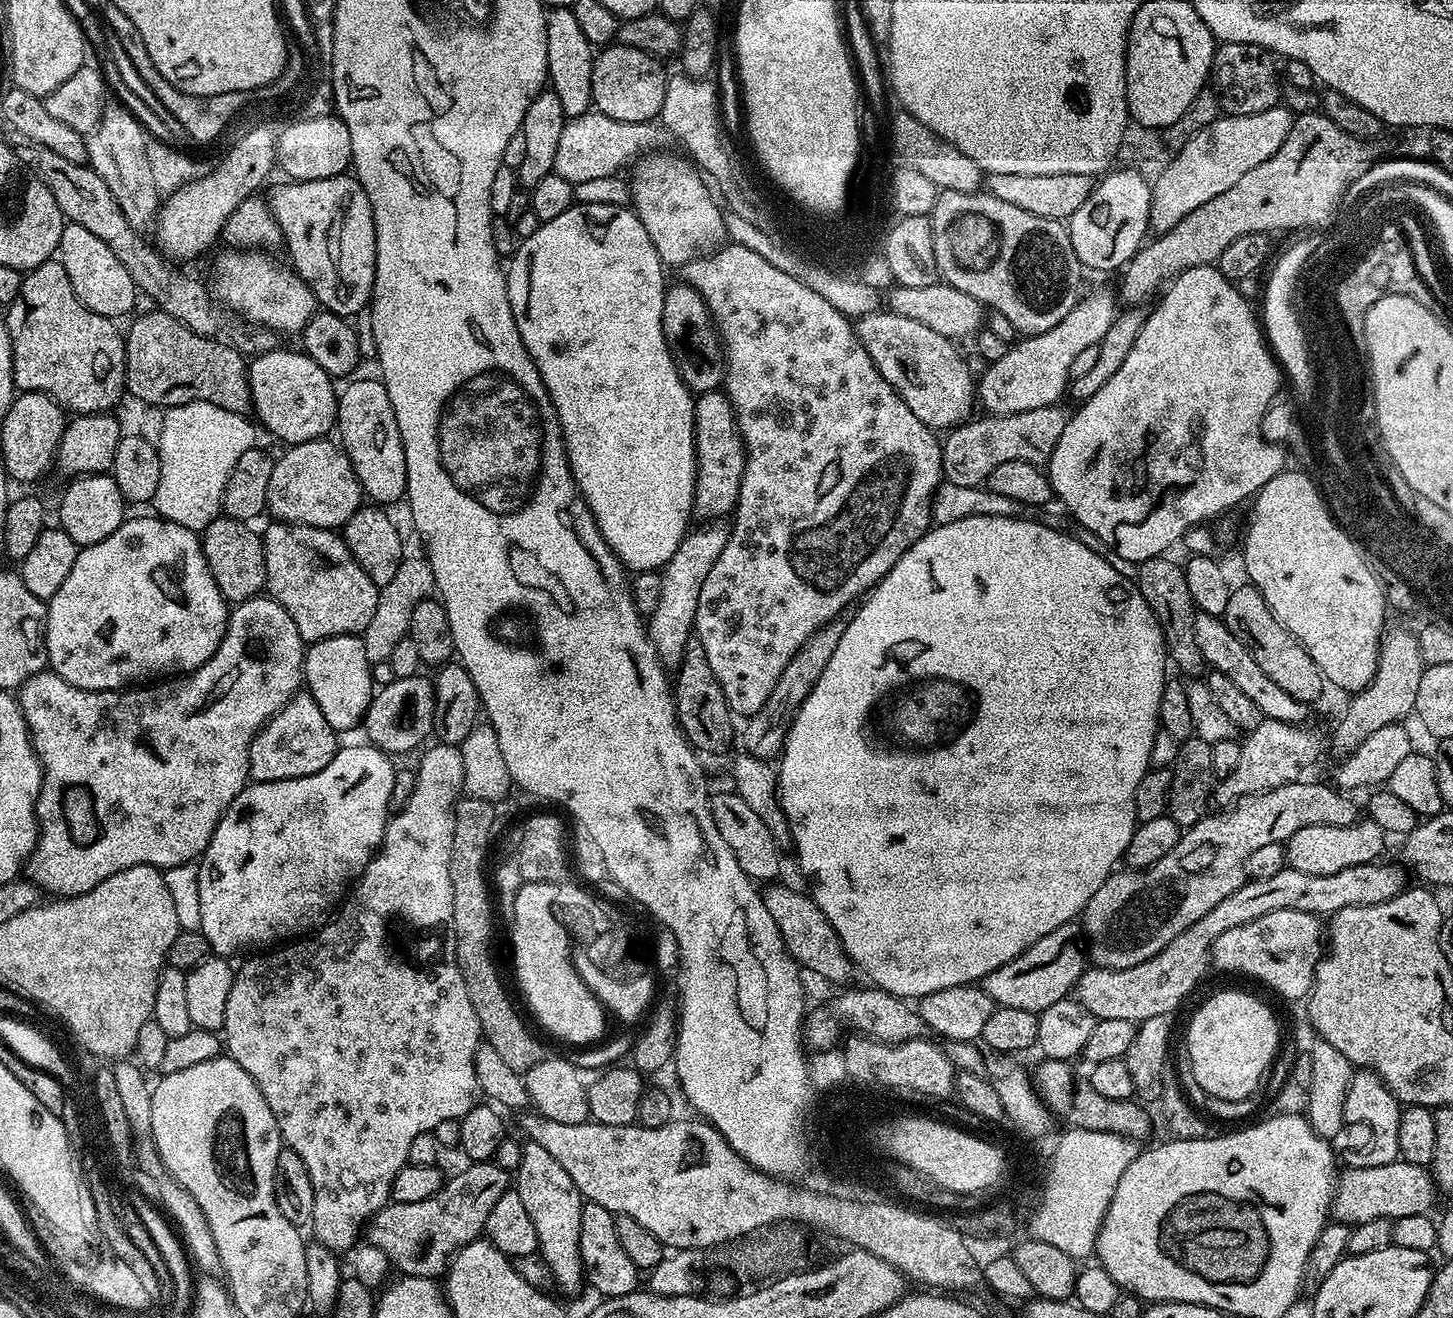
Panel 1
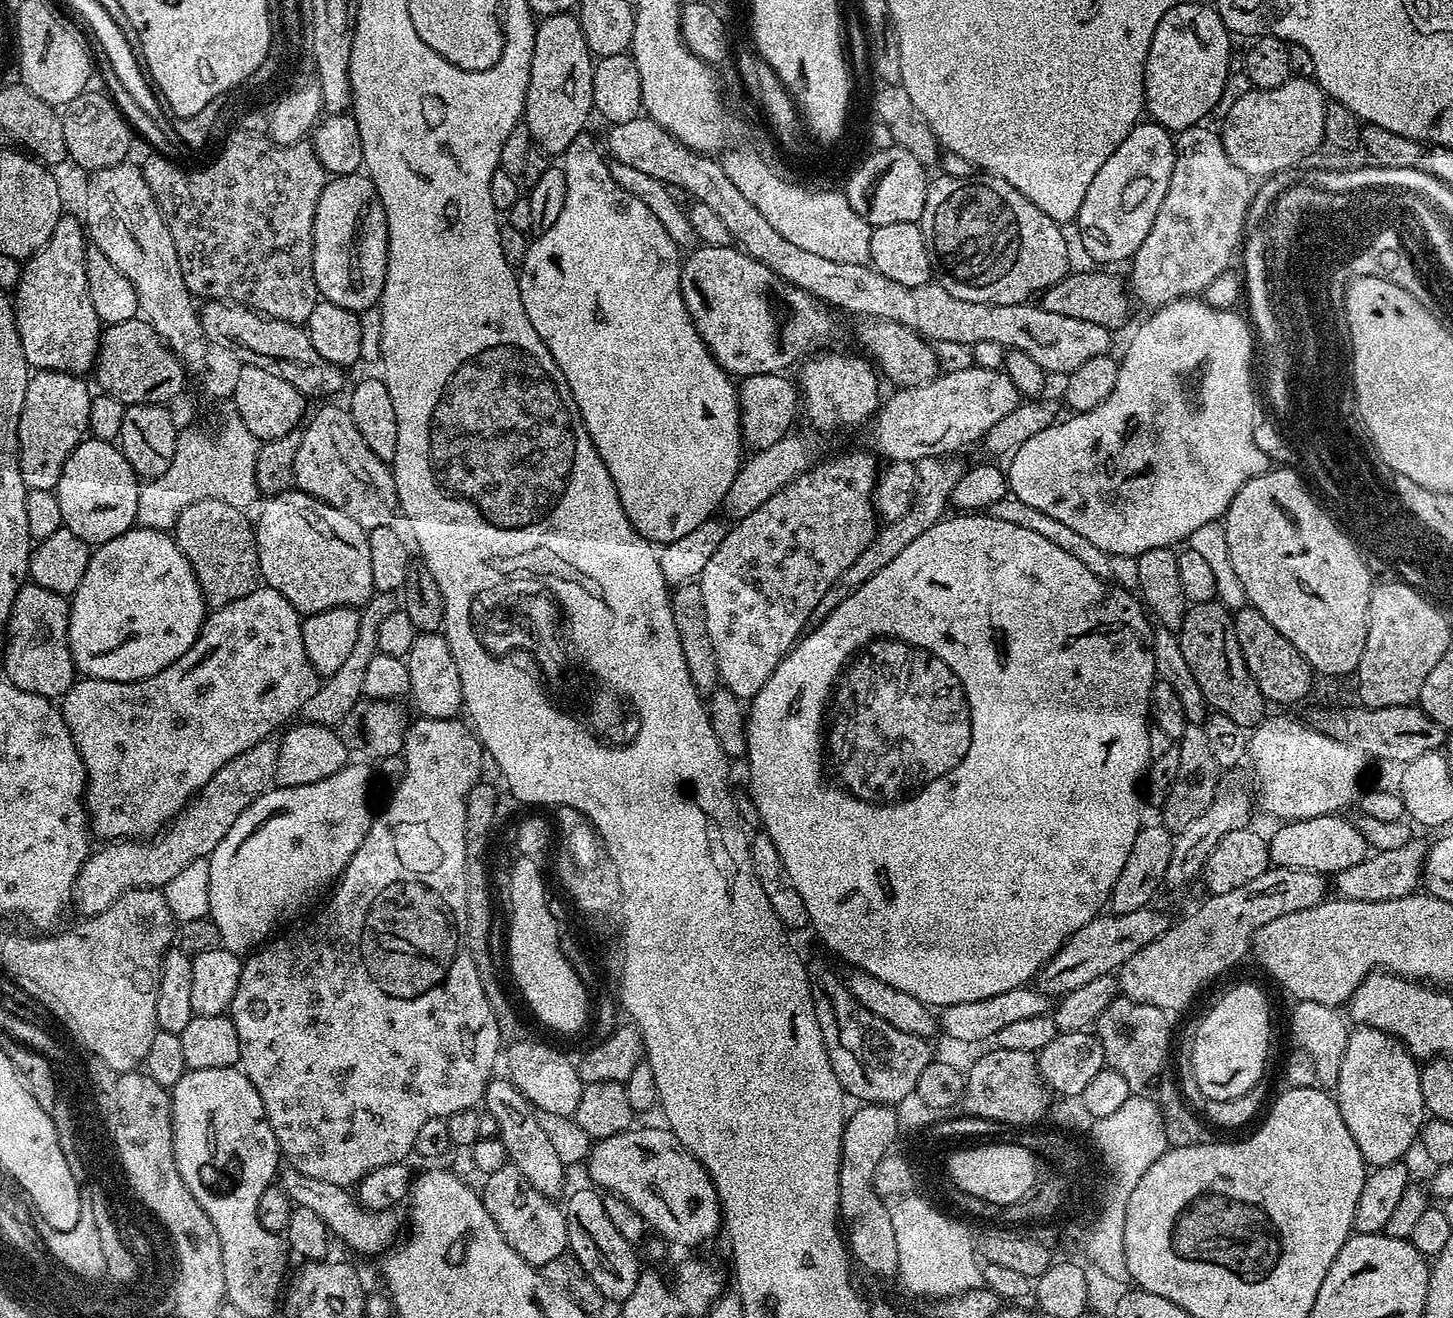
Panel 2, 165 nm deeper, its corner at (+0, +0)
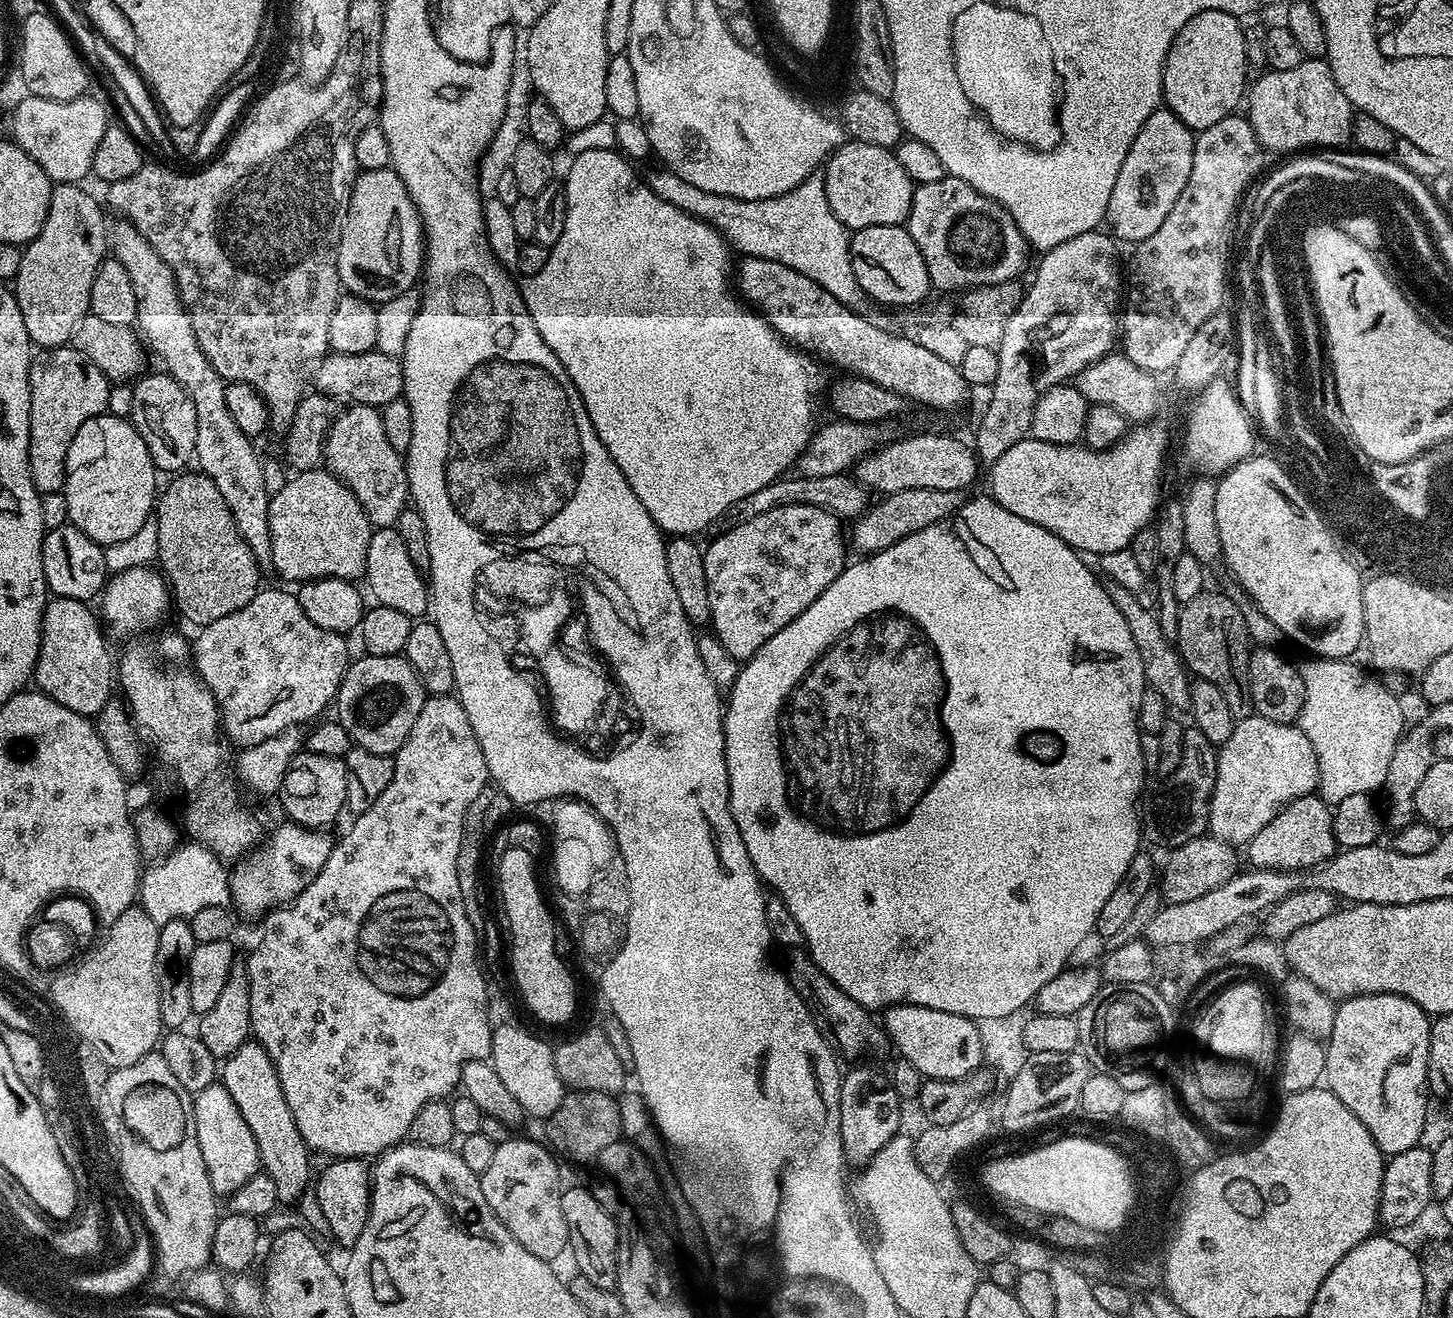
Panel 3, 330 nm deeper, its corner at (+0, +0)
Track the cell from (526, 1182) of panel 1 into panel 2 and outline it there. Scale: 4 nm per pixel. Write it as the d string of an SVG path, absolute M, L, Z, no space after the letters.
M507 1078L492 1079L484 1091L482 1108L494 1117L494 1122L498 1122L498 1136L502 1146L506 1146L508 1159L514 1167L522 1170L522 1174L526 1174L526 1182L530 1182L530 1186L534 1186L534 1190L538 1190L543 1196L559 1197L559 1192L565 1191L566 1166L558 1158L554 1145L546 1138L546 1133L542 1131L536 1117L537 1109L521 1094L518 1086L514 1086Z

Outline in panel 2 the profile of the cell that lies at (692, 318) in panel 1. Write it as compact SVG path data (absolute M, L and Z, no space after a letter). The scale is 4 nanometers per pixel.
M703 245L692 250L689 256L687 253L683 257L680 265L682 298L702 342L729 376L743 378L754 374L784 374L791 364L799 365L805 358L829 347L836 320L815 296L801 288L787 288L778 274L739 247Z

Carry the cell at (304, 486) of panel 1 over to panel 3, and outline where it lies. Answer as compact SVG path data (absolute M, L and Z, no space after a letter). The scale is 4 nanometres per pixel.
M349 403L345 408L348 409L345 412L343 409L337 415L328 435L324 437L323 463L326 465L327 471L336 475L351 490L354 498L358 498L358 502L368 516L373 529L391 528L410 504L405 457L398 450L394 450L394 446L390 446L390 442L386 442L386 429L382 426L382 418L380 417L381 409L354 403Z

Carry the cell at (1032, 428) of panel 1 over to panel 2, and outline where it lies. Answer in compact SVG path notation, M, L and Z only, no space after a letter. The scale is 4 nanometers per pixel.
M949 454L915 461L915 498L911 510L902 518L885 523L870 546L862 554L858 554L858 558L854 558L852 565L846 566L846 570L842 570L838 582L834 582L834 586L830 586L830 590L826 590L826 594L822 594L822 602L818 602L818 606L814 606L813 621L819 622L827 618L847 596L854 594L854 590L858 590L858 586L870 582L870 578L874 578L874 574L878 574L878 570L882 570L882 566L890 566L890 562L894 562L894 558L898 558L898 554L902 554L902 550L906 550L906 546L910 546L910 542L914 542L914 538L918 538L918 534L926 534L926 530L930 530L930 526L945 519L944 507L946 509L949 507L954 486L958 486L958 478L962 478L966 467L965 461L956 459L960 458Z

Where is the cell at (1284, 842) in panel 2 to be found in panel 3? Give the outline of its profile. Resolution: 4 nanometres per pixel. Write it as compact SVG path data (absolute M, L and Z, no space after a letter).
M1316 794L1290 802L1246 845L1248 860L1252 863L1249 865L1265 872L1303 873L1326 863L1338 851L1332 814L1333 809Z

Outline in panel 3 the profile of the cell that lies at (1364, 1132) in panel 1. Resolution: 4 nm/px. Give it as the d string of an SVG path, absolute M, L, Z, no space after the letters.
M1379 992L1365 996L1351 996L1336 1004L1334 1030L1328 1036L1326 1047L1326 1070L1324 1080L1329 1092L1337 1096L1370 1130L1370 1138L1391 1158L1410 1150L1421 1143L1424 1136L1424 1123L1428 1120L1428 1055L1430 1054L1430 1030L1432 1020L1410 998Z

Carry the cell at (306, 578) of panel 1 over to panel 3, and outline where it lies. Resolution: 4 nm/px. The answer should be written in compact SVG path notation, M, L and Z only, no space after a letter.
M323 467L295 473L291 478L271 493L268 502L271 567L282 579L295 582L331 576L355 581L356 576L363 577L374 529L358 498Z

